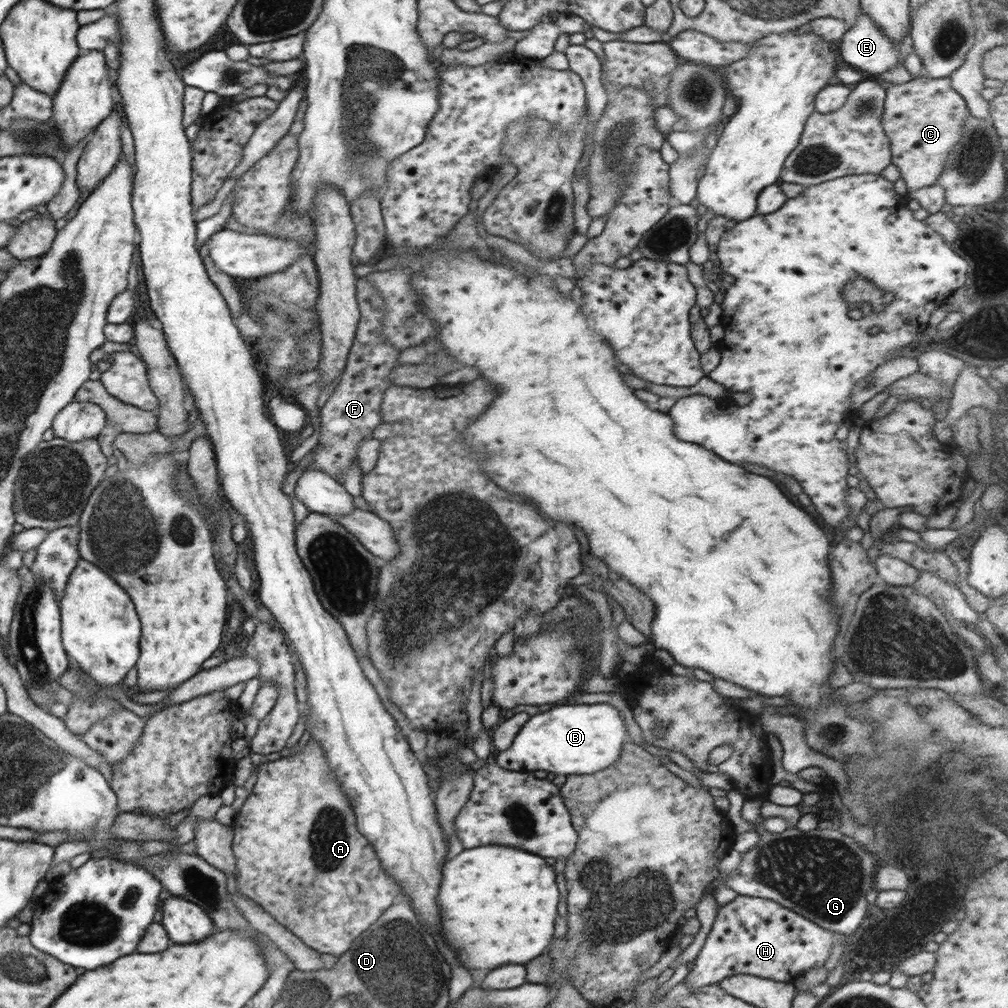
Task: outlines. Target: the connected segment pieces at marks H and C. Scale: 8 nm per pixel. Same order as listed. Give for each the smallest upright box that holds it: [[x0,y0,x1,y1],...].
[[685,895,848,988],[882,75,970,192]]

